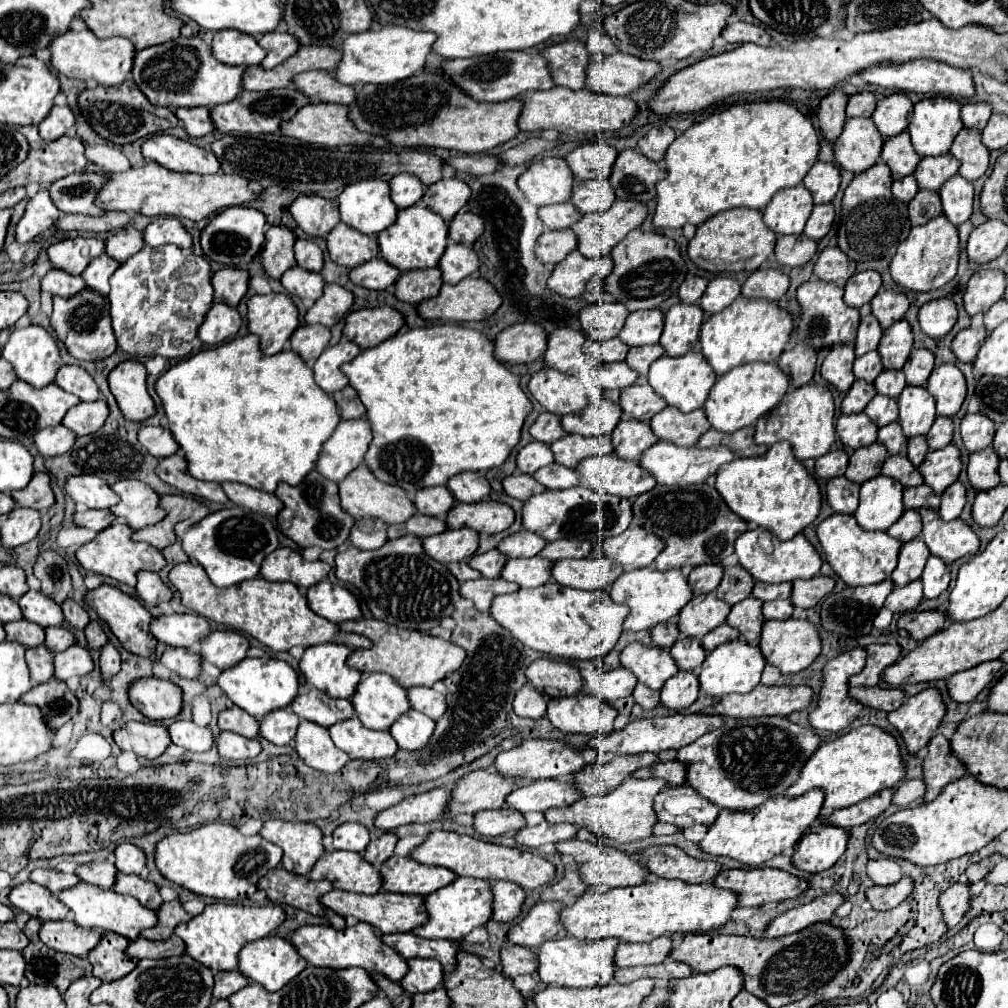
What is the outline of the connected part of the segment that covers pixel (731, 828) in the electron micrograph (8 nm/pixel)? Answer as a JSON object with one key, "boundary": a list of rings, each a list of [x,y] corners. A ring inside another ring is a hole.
{"boundary":[[[811,789],[799,797],[773,797],[751,811],[721,811],[715,823],[709,827],[707,837],[699,843],[703,851],[711,855],[727,855],[745,865],[757,867],[779,855],[785,849],[797,845],[809,825],[815,823],[823,805],[823,789]]]}

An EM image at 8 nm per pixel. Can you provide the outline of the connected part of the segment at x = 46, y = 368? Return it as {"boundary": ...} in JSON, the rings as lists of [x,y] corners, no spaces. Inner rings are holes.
{"boundary":[[[39,325],[13,329],[3,347],[3,359],[13,365],[21,381],[33,387],[45,387],[53,383],[63,365],[55,339]]]}

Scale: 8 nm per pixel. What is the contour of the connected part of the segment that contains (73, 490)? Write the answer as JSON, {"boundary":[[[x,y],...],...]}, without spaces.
{"boundary":[[[71,475],[65,481],[67,495],[87,509],[109,509],[117,503],[117,495],[111,487],[95,475]]]}

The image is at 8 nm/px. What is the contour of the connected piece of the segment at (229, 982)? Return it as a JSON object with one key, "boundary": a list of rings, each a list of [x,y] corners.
{"boundary":[[[217,971],[215,973],[215,987],[213,987],[213,997],[215,999],[225,999],[243,989],[249,983],[249,979],[239,973],[239,971]]]}

